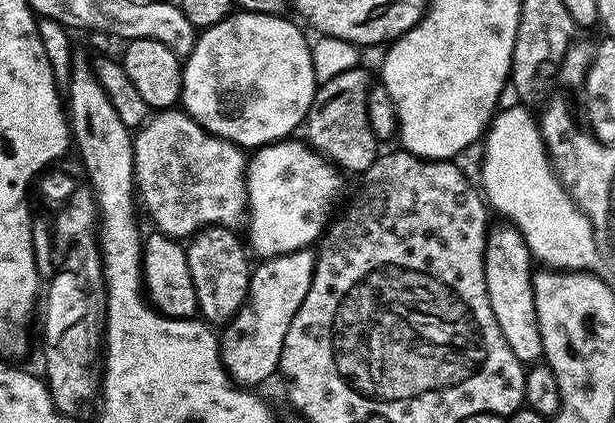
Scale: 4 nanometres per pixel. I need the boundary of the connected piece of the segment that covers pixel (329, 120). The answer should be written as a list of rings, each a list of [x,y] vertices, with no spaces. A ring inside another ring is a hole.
[[[356,68],[341,72],[341,76],[322,83],[315,91],[315,99],[311,102],[311,111],[307,114],[305,123],[305,138],[323,157],[331,159],[340,171],[366,172],[381,153],[367,111],[367,95],[370,94],[372,85],[373,79],[363,68]]]

